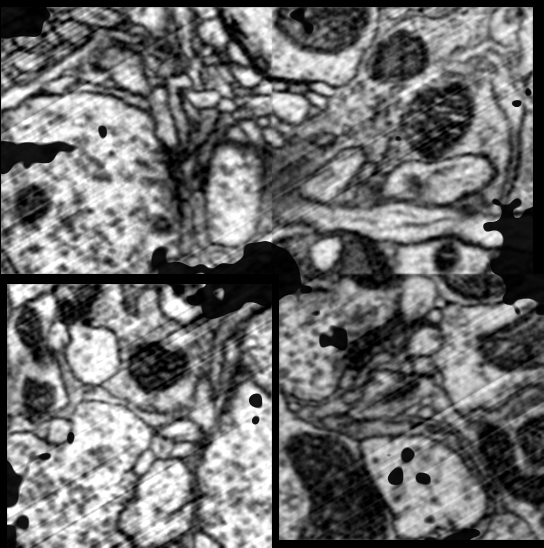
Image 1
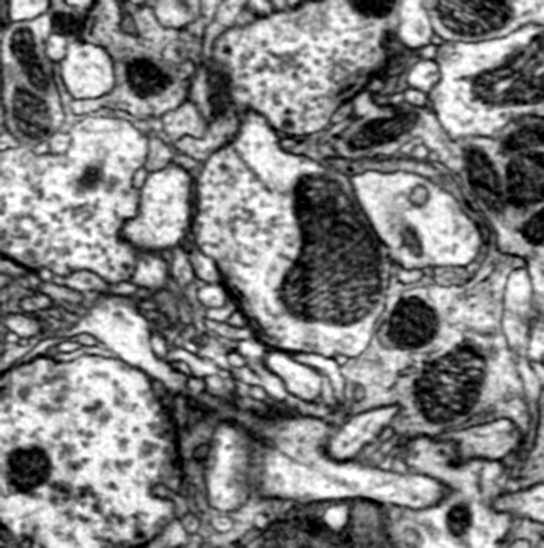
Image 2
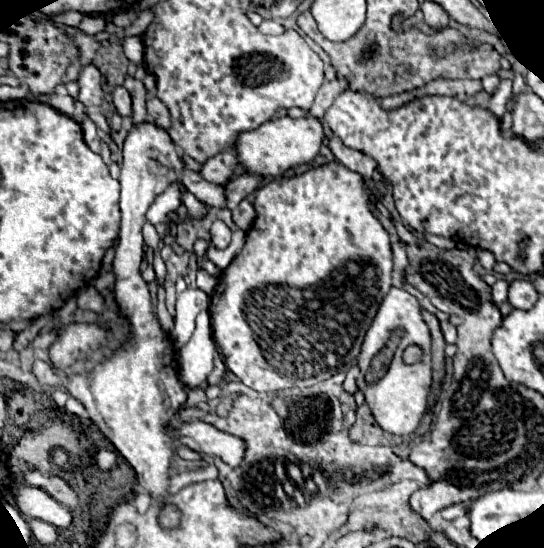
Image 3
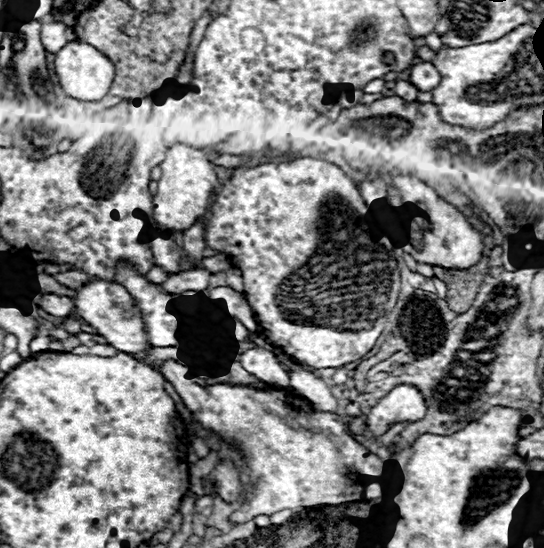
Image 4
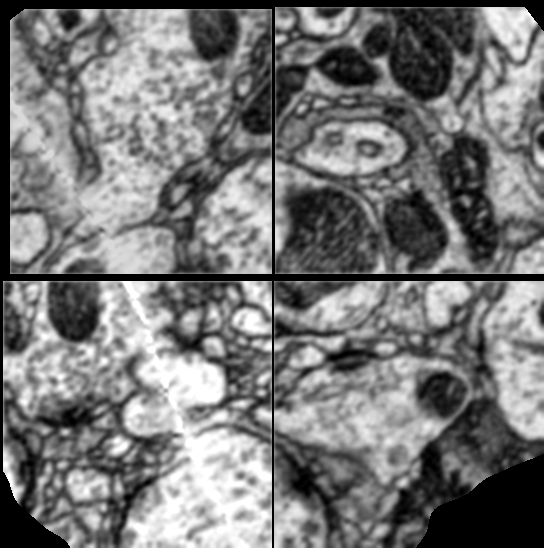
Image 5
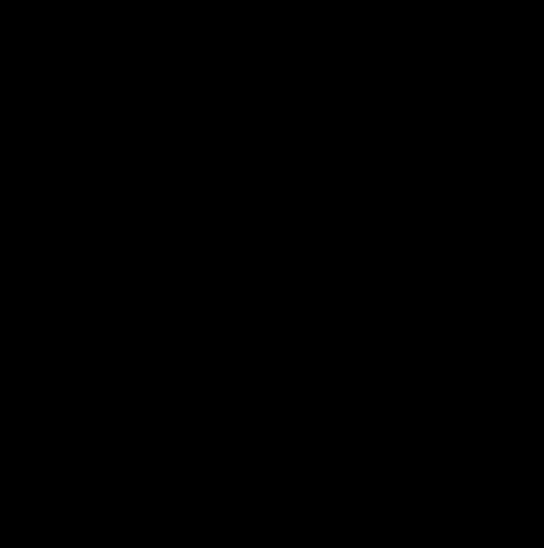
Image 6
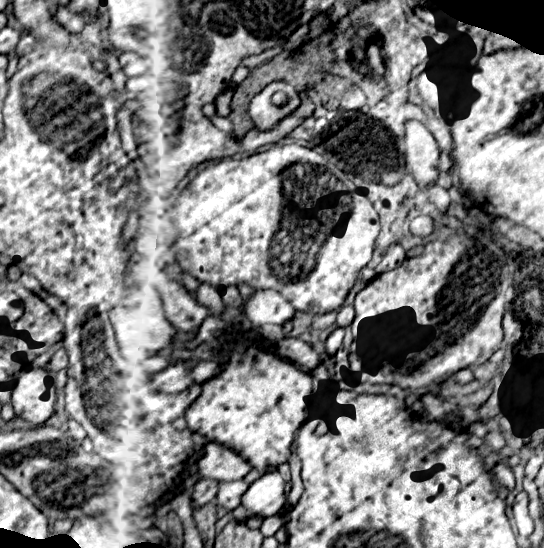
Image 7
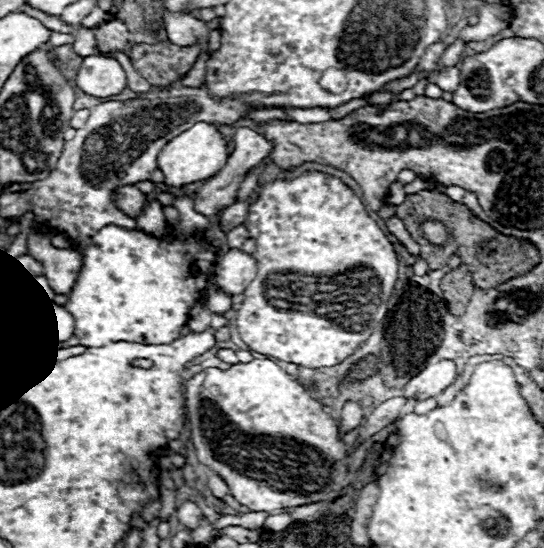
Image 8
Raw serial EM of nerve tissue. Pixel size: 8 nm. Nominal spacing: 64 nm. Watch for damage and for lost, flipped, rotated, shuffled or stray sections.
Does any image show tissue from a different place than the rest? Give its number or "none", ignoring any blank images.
none

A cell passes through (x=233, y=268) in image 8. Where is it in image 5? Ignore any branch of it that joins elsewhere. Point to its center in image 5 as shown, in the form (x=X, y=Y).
(x=251, y=321)

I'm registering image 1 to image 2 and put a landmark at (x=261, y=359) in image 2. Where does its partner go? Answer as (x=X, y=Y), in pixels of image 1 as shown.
(x=262, y=92)

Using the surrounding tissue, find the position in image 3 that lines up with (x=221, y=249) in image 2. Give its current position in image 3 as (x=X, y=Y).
(x=265, y=218)

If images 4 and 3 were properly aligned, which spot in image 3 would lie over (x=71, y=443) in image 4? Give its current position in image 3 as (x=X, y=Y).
(x=17, y=192)

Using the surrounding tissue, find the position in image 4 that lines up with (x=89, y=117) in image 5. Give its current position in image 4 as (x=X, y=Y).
(x=211, y=31)

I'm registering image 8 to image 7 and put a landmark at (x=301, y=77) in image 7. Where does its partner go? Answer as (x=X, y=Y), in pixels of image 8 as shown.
(x=462, y=251)

